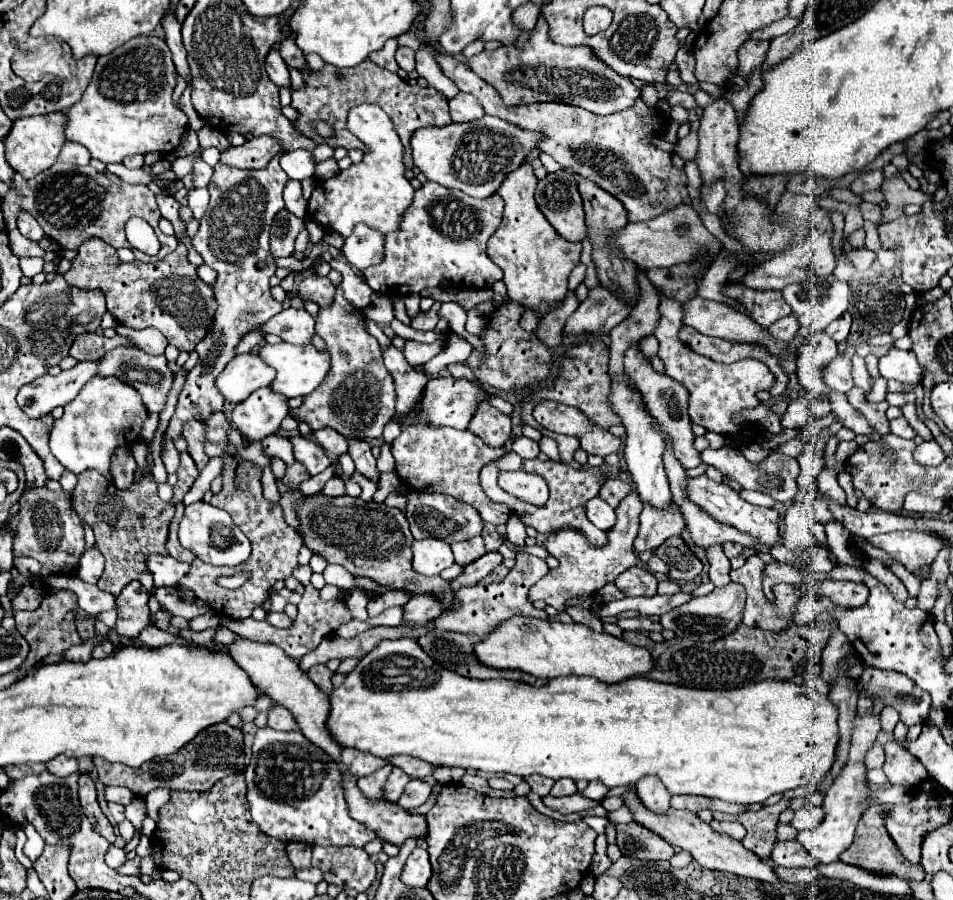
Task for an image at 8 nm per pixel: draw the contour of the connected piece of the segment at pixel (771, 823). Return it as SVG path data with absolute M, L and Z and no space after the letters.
M782 798L776 804L762 806L758 812L744 812L744 814L714 814L716 820L734 820L740 822L746 828L746 838L742 840L744 848L758 854L764 860L770 860L770 850L776 844L776 826L778 816L782 810L786 810L790 804L788 798Z

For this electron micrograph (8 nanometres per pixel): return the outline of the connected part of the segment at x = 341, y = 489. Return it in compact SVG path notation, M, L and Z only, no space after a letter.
M331 478L326 482L326 486L324 486L324 490L322 490L326 496L344 496L346 494L346 486L344 486L344 482L340 480L340 478Z

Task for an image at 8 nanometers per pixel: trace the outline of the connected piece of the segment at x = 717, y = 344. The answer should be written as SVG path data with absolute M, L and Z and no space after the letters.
M684 326L680 330L680 338L692 350L698 350L700 354L706 354L708 358L714 358L716 362L730 364L730 362L736 362L740 358L754 358L754 360L764 362L776 378L774 386L770 388L772 396L784 394L784 390L788 386L788 374L782 370L782 364L774 356L770 356L770 352L764 350L762 346L750 346L750 344L736 344L736 342L728 342L728 340L718 340L718 338L712 338L712 336L704 336L704 334L700 334L698 330L694 330L690 326Z

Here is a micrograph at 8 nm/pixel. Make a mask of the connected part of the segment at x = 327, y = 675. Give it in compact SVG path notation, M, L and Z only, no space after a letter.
M318 664L318 666L312 666L310 670L308 670L308 676L326 692L326 694L330 694L330 690L332 690L332 684L330 684L330 678L332 678L332 672L324 666L324 664Z

